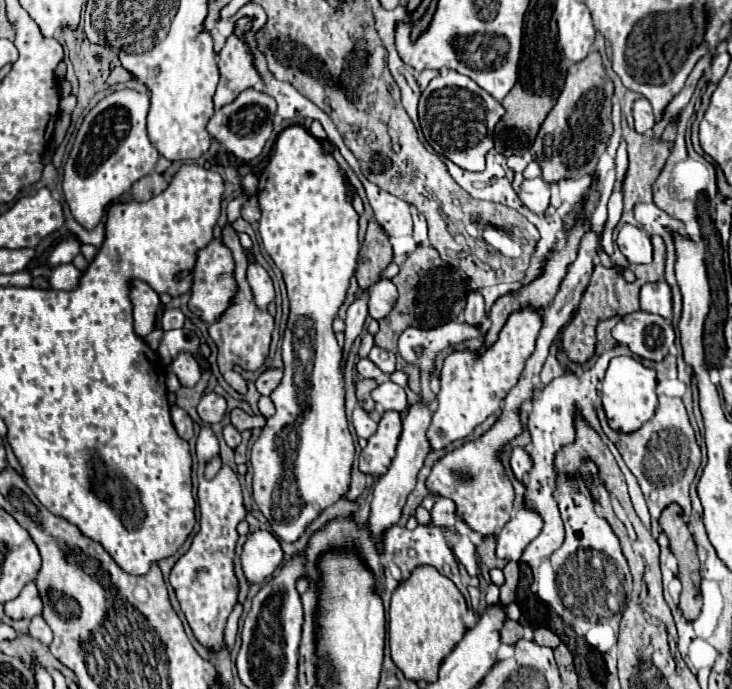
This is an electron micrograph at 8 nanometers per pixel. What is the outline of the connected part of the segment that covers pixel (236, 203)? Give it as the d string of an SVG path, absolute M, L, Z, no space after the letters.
M241 195L241 197L235 197L229 205L227 205L227 221L233 223L237 217L239 217L239 211L241 211L241 205L245 203L247 195Z

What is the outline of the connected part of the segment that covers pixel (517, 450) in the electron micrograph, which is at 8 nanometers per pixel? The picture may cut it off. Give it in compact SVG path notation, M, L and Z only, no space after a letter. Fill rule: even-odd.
M513 447L511 457L509 457L509 467L511 467L513 475L521 481L523 475L531 469L531 463L529 463L529 455L527 455L527 451L521 449L521 447Z

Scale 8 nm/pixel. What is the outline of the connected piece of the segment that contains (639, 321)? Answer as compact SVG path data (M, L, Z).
M635 311L619 319L613 337L627 345L637 357L661 361L675 341L675 331L667 319L645 311Z

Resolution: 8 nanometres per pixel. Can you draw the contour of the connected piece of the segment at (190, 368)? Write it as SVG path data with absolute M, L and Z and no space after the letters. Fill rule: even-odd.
M179 353L171 363L169 363L169 371L175 373L181 381L181 385L185 387L193 387L199 377L201 377L201 369L199 369L199 363L195 361L193 355L189 353Z

